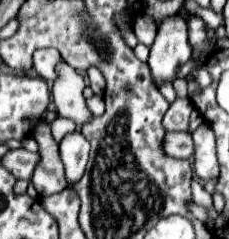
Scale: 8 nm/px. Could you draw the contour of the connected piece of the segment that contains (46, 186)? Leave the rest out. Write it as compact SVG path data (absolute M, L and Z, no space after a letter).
M36 121L34 125L36 127L32 129L32 133L40 145L42 161L34 171L32 183L38 191L38 195L46 197L46 195L54 195L54 193L64 191L68 187L68 181L64 177L64 165L58 155L58 143L52 139L50 127L44 121Z

